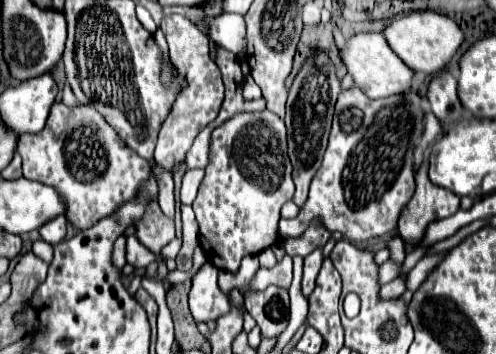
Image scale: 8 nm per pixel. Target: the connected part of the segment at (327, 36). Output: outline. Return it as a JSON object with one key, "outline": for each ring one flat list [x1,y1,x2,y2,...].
{"outline":[[331,20,327,24,319,23,315,27,304,26,300,36,300,42,298,42,296,48,296,56,294,56,293,59,291,73,285,82,287,89,290,89,292,86,296,74,298,74,300,70,300,64,304,62,304,58,306,58,308,52,310,52,310,46,320,46,320,48,328,50,330,56,332,56,332,62,336,64,338,76,342,78,342,76,346,74,344,62,342,62,342,58,340,58,340,50,338,50,338,46,336,46,336,42,334,42,332,27,333,23]]}

